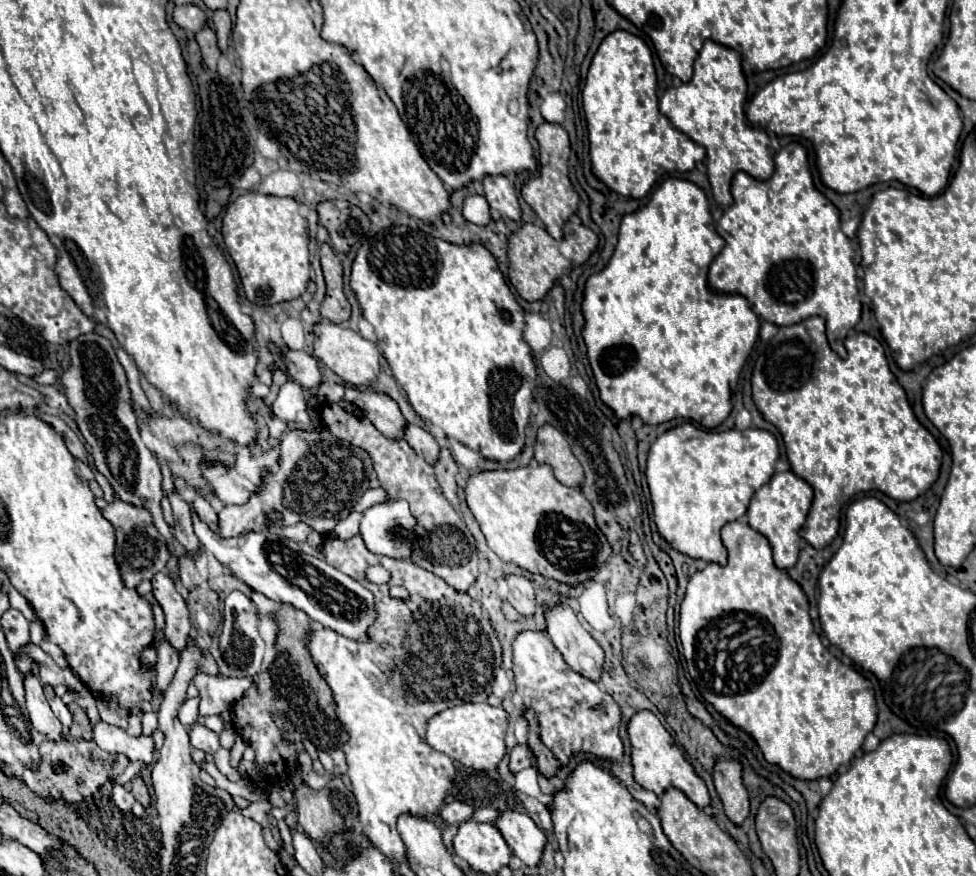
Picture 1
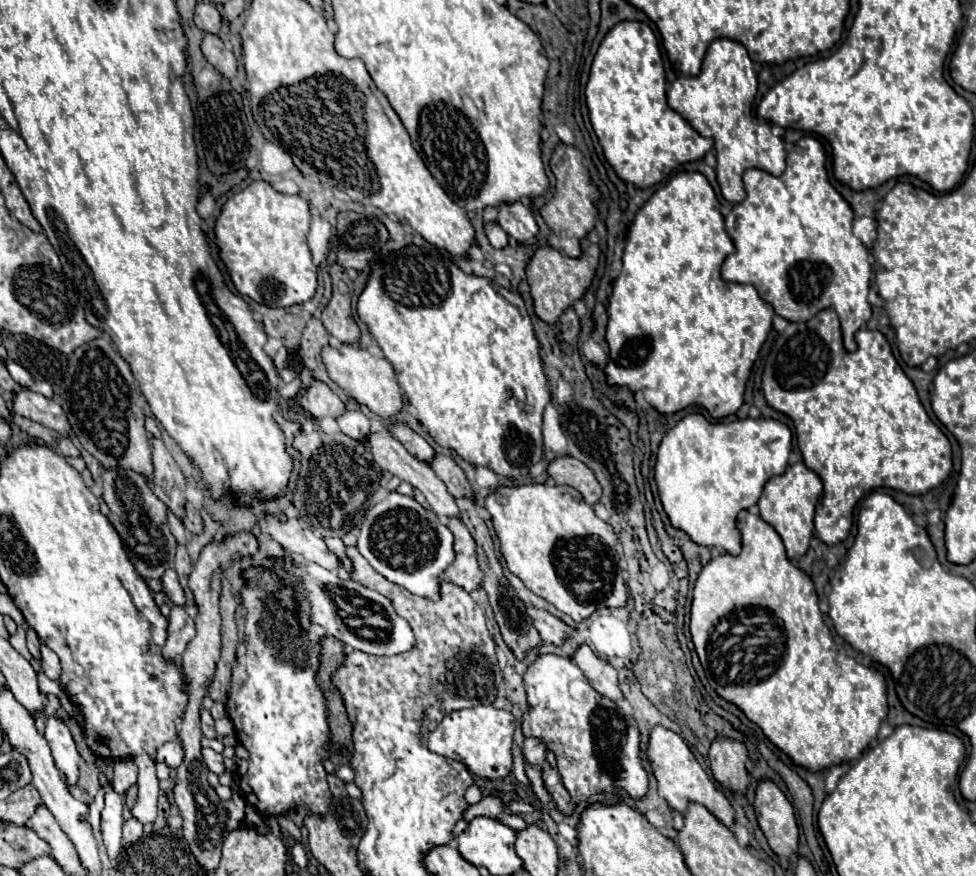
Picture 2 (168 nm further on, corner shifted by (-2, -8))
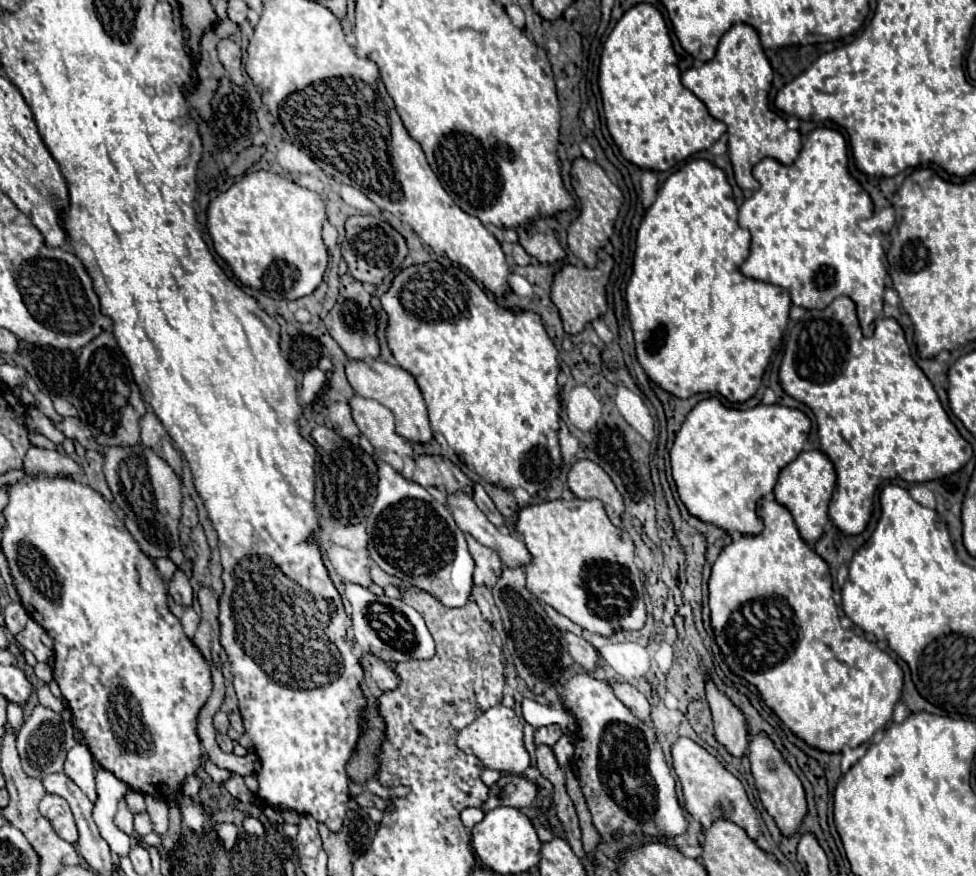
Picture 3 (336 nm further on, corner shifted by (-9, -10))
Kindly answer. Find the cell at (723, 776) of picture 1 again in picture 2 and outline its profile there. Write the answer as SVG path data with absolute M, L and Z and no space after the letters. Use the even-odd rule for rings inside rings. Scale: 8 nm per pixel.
M717 740L711 744L709 764L715 780L733 794L745 794L749 786L747 776L747 748L735 740Z

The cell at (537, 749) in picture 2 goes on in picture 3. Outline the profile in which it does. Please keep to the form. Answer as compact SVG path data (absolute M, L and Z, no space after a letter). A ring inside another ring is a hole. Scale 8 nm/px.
M550 724L550 726L542 726L536 730L534 734L534 740L536 744L548 744L548 746L554 746L556 740L562 736L562 730L558 724Z

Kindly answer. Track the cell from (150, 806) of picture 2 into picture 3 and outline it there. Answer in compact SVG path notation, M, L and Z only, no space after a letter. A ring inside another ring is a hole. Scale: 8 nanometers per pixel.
M136 814L134 816L134 830L138 836L146 836L152 832L152 824L150 824L150 818L146 814Z

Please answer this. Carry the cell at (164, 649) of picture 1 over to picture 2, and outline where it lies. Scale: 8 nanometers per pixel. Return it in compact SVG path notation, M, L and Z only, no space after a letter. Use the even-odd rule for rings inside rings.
M171 606L169 614L169 628L167 628L167 640L163 646L163 656L167 662L177 662L177 656L181 656L189 644L189 640L195 636L195 624L193 618L185 612L181 606Z

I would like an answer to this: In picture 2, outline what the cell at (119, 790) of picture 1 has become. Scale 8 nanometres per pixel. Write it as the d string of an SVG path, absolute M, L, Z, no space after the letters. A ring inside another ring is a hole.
M127 818L125 822L123 822L123 840L125 840L125 846L129 846L129 844L133 844L135 840L139 840L143 836L143 826L141 826L141 822L137 820L137 818Z

